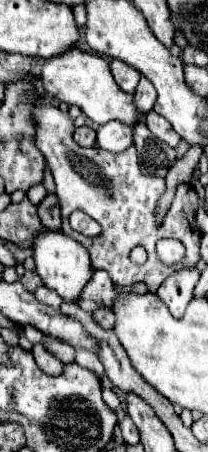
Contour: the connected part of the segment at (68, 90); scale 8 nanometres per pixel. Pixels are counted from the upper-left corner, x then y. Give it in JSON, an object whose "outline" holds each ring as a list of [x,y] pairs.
{"outline":[[[72,48],[60,56],[46,60],[42,68],[42,84],[44,84],[44,90],[50,96],[54,96],[58,102],[76,104],[96,124],[118,120],[128,126],[134,126],[136,122],[142,120],[142,114],[134,106],[134,96],[126,94],[124,90],[116,86],[110,74],[108,62],[98,54],[90,56],[78,48]]]}

